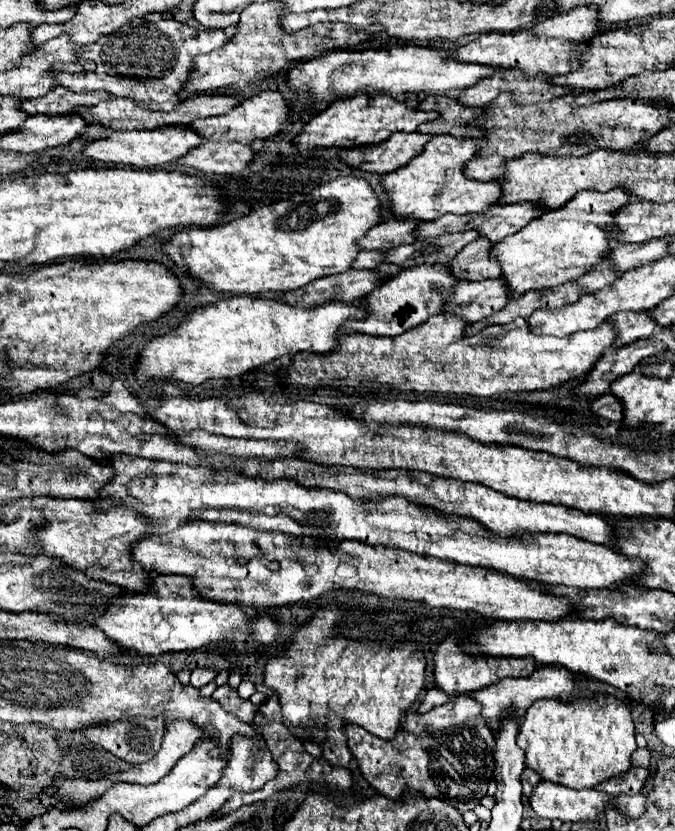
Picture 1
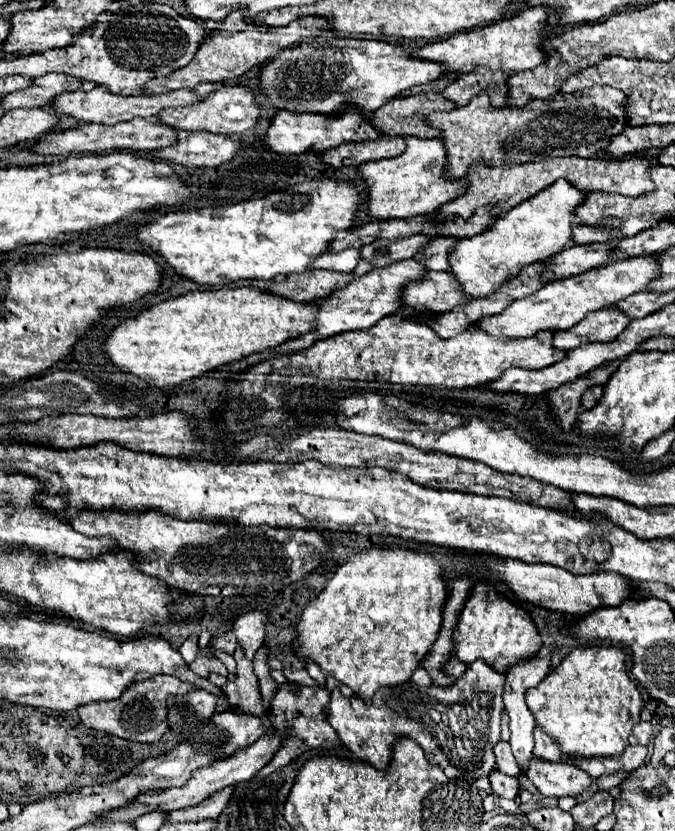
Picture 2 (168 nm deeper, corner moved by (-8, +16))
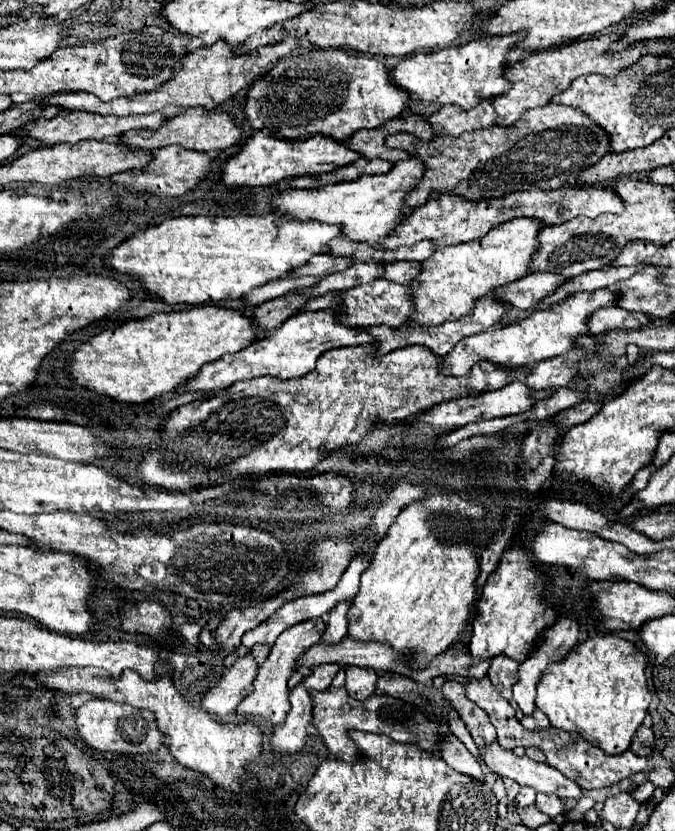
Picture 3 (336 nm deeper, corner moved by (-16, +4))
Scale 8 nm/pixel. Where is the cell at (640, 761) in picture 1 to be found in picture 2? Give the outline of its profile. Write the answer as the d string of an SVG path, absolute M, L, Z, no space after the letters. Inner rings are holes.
M640 722L640 724L636 724L636 728L632 728L632 736L630 736L628 742L632 746L634 744L646 746L650 742L650 738L652 738L652 724L650 722Z

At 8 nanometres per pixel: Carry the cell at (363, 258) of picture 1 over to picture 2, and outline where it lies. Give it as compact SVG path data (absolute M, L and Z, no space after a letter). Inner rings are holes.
M348 248L348 250L342 250L342 252L336 252L336 254L324 254L324 256L318 256L314 262L312 262L312 270L318 268L318 270L334 270L334 272L352 272L356 268L360 260L360 250L356 248Z

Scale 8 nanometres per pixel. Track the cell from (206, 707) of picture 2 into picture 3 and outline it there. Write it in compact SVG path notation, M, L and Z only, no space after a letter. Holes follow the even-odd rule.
M252 654L238 658L232 668L222 674L222 680L202 698L204 710L216 712L218 718L226 718L236 712L240 700L244 700L252 692L252 682L256 678L258 666Z

